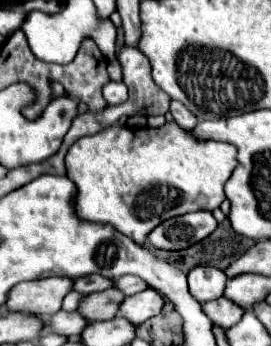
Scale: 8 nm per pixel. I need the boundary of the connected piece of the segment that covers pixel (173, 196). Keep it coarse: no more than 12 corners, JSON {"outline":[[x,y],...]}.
{"outline":[[118,123],[66,155],[80,219],[136,243],[214,211],[236,147]]}

